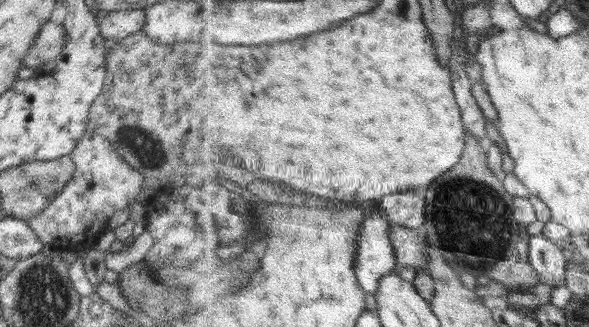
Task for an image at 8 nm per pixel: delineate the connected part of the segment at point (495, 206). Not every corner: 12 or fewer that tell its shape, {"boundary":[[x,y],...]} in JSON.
{"boundary":[[466,130],[423,230],[459,273],[542,282],[515,197]]}

